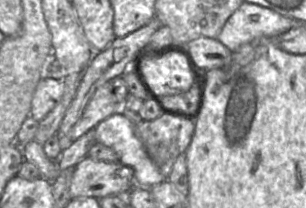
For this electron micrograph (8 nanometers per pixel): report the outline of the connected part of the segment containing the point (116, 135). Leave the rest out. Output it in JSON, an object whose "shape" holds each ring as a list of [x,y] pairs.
{"shape":[[[116,111],[95,127],[96,142],[112,148],[118,161],[132,169],[135,185],[151,188],[165,180],[135,133],[135,125]]]}

